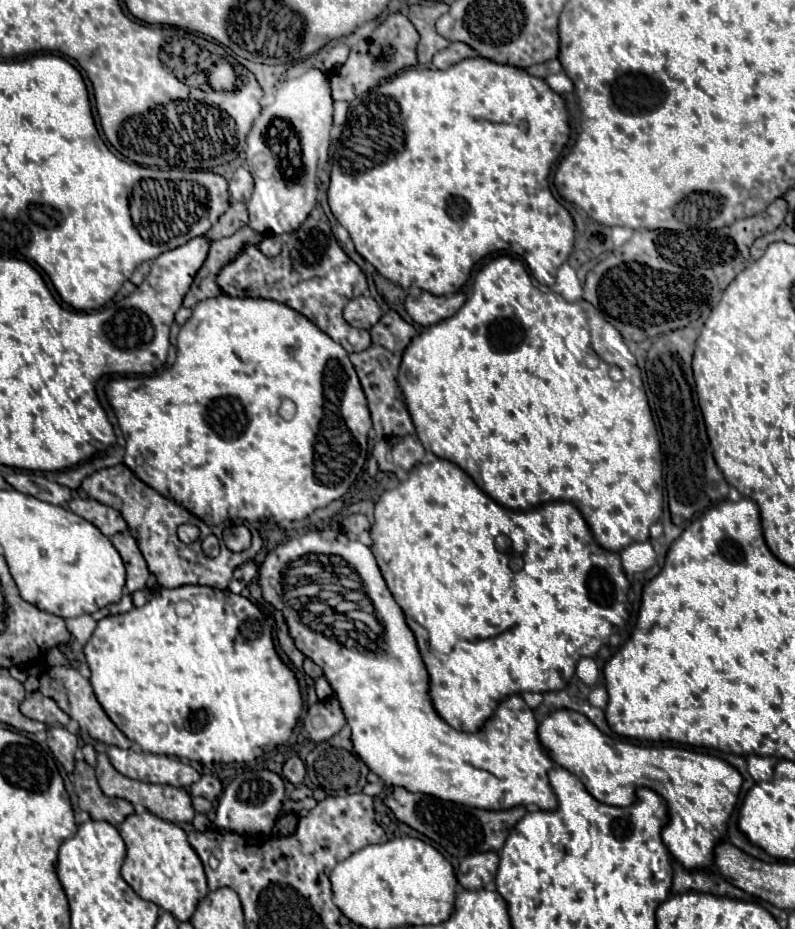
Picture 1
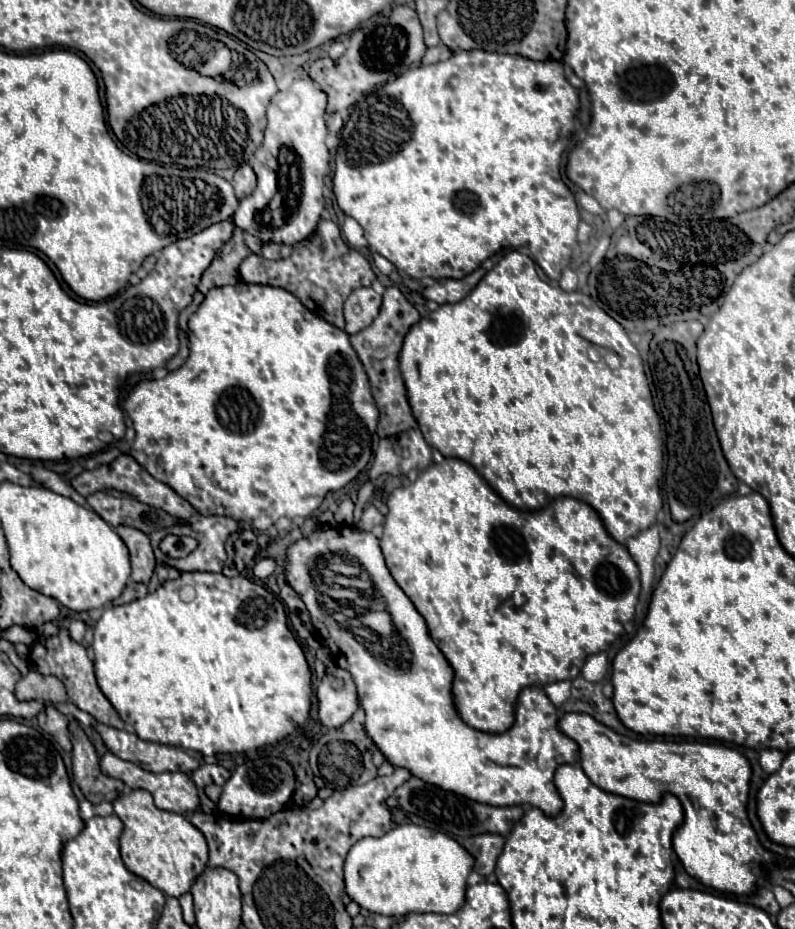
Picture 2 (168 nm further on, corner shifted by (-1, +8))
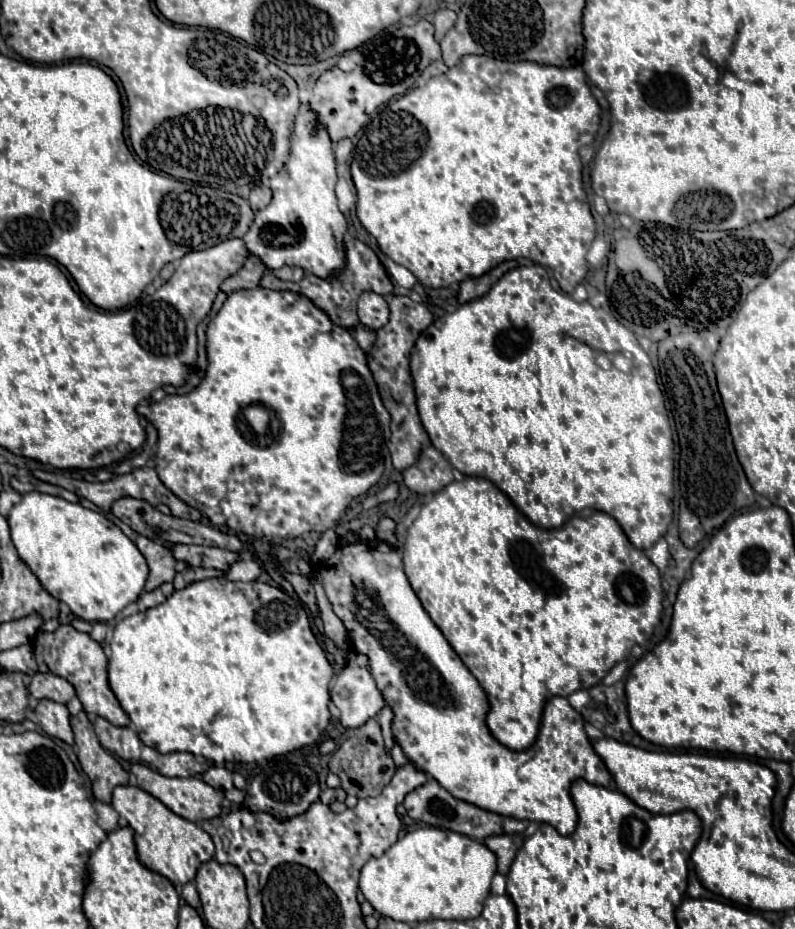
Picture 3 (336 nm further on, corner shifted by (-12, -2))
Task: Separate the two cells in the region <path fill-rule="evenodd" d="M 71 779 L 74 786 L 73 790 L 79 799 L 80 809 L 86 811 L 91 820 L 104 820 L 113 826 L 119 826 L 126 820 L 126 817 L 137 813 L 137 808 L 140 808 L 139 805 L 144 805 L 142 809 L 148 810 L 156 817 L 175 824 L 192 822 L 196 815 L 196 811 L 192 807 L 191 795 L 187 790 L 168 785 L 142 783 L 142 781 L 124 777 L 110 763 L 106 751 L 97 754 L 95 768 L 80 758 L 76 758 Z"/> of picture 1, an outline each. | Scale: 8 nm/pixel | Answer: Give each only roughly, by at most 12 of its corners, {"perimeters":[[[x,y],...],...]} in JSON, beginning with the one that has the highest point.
{"perimeters":[[[106,751],[95,774],[104,795],[175,824],[196,815],[187,790],[124,777]],[[75,760],[71,779],[91,820],[119,826],[137,807],[104,795],[95,768]]]}

